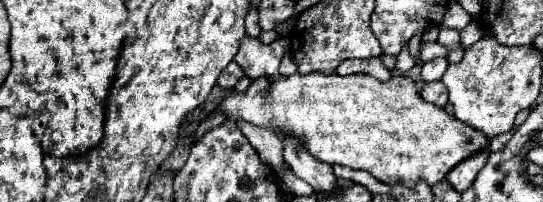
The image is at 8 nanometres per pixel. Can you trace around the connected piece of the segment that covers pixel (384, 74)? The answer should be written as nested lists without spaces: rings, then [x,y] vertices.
[[[372,57],[372,59],[348,59],[348,61],[338,65],[336,73],[338,75],[366,73],[366,75],[372,75],[372,77],[376,77],[380,81],[388,81],[390,79],[390,71],[382,65],[382,61],[378,57]]]

